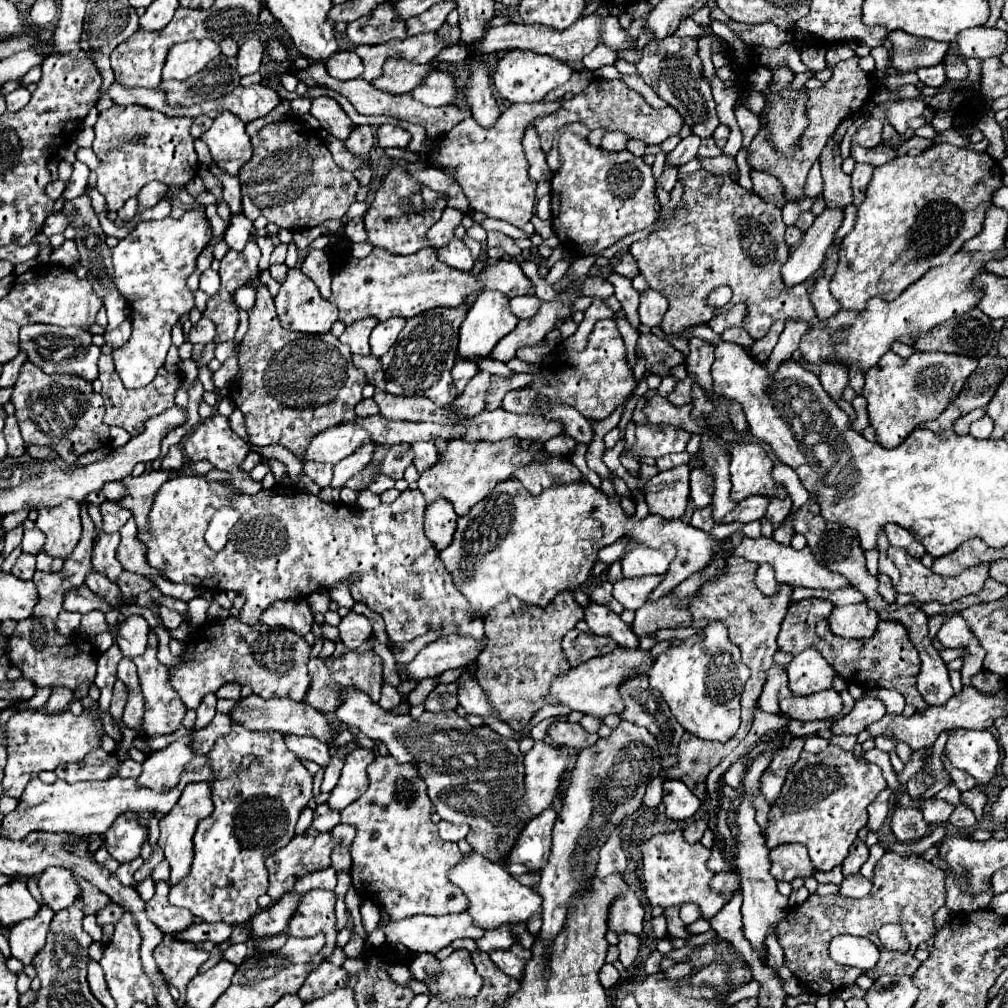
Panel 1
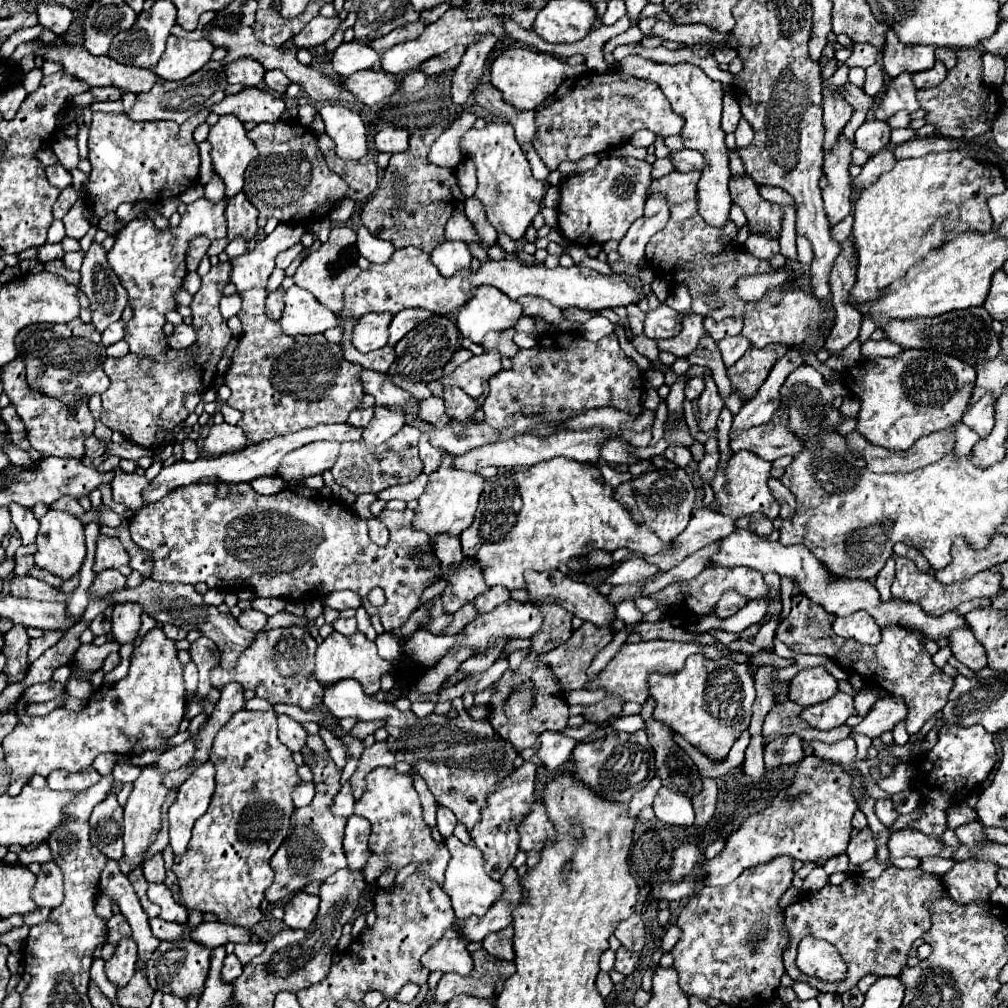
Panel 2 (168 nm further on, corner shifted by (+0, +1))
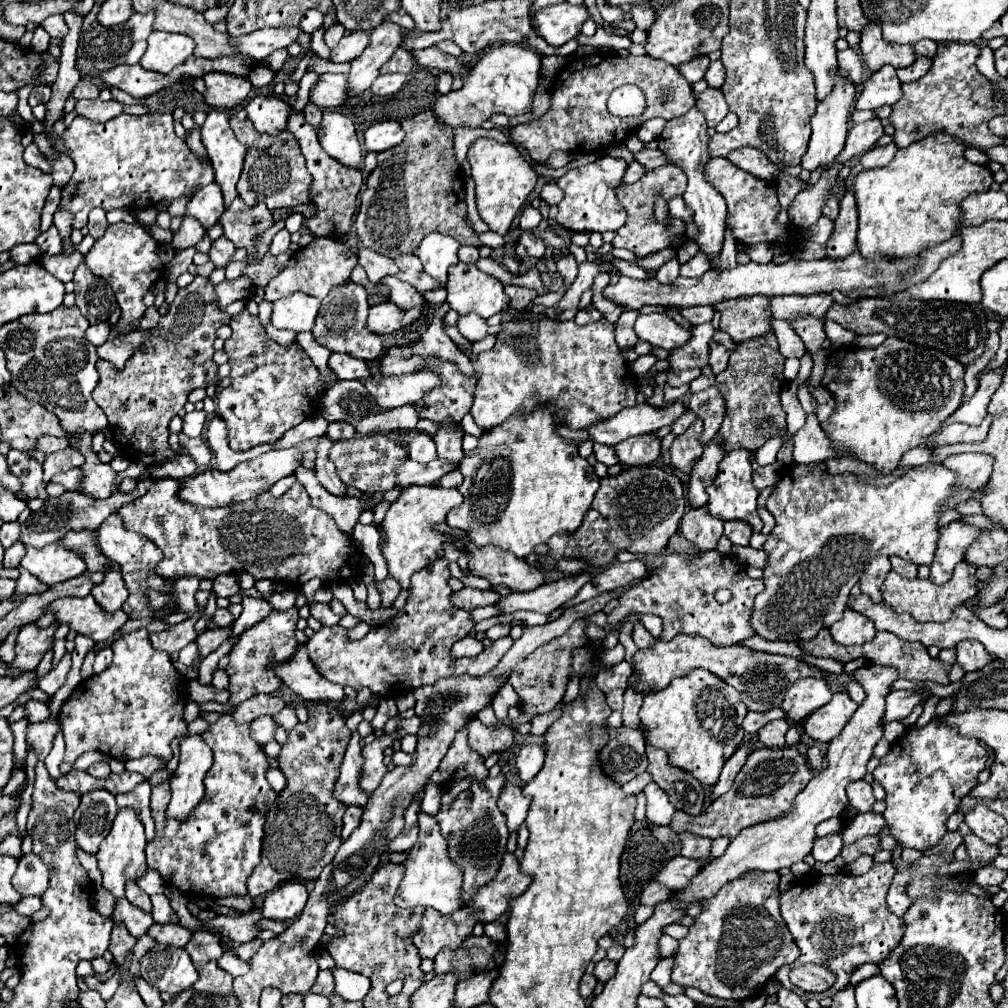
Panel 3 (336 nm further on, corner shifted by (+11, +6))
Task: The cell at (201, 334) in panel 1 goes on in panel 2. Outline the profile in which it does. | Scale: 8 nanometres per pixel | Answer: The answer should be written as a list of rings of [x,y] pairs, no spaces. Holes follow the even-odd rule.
[[[179,325],[175,327],[175,333],[171,337],[167,337],[167,343],[171,349],[187,349],[197,341],[197,333],[193,325]]]

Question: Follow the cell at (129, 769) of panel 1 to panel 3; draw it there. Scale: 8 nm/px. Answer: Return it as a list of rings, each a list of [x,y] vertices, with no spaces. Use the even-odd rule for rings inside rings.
[[[96,762],[96,764],[92,764],[88,770],[86,770],[90,776],[94,776],[94,778],[108,778],[110,776],[110,766],[108,766],[108,762]]]

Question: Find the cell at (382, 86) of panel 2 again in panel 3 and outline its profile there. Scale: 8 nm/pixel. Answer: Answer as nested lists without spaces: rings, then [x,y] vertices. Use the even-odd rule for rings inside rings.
[[[322,74],[318,84],[310,90],[310,102],[320,108],[338,108],[346,104],[350,92],[346,90],[346,74]]]

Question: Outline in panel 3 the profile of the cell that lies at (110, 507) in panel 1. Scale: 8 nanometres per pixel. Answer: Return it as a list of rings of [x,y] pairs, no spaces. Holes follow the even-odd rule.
[[[120,514],[108,516],[106,522],[96,530],[96,534],[100,540],[102,554],[122,566],[124,582],[126,582],[128,592],[130,592],[122,610],[126,614],[130,614],[132,618],[164,618],[164,616],[172,614],[172,612],[152,612],[152,608],[148,608],[148,600],[144,600],[144,592],[148,588],[160,588],[160,592],[164,592],[164,590],[168,592],[168,584],[172,584],[172,580],[160,580],[160,576],[156,576],[156,564],[162,560],[160,548],[156,548],[156,544],[152,544],[150,540],[144,540],[138,532],[124,528]]]

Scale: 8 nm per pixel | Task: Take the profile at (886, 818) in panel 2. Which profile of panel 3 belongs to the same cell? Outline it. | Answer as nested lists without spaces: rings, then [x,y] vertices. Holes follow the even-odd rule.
[[[856,780],[856,782],[848,784],[846,794],[848,794],[850,806],[854,806],[858,812],[868,812],[868,810],[872,810],[874,796],[872,796],[872,786],[870,786],[868,782]]]

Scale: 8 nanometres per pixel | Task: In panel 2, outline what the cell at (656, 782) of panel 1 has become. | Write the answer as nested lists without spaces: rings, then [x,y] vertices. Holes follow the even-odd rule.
[[[653,777],[653,779],[651,779],[651,781],[641,789],[641,791],[637,791],[637,793],[633,795],[631,803],[629,803],[629,817],[633,817],[633,819],[639,817],[641,809],[653,803],[653,799],[657,797],[659,787],[661,787],[661,781],[659,781],[657,777]]]

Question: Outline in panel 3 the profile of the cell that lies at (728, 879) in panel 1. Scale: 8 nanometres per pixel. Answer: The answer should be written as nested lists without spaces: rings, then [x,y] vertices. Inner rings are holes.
[[[746,872],[746,876],[740,876],[738,880],[726,884],[714,898],[704,900],[702,914],[696,918],[694,926],[690,926],[688,936],[680,940],[680,948],[674,956],[672,982],[680,986],[694,986],[708,996],[724,1000],[744,1000],[756,996],[764,988],[764,984],[778,972],[778,968],[792,964],[800,956],[800,950],[796,948],[796,942],[792,940],[792,934],[788,932],[780,916],[778,882],[778,872]]]

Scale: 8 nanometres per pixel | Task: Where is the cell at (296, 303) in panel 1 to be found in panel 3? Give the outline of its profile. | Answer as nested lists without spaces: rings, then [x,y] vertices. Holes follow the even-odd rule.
[[[296,292],[274,302],[274,312],[270,322],[274,328],[280,328],[280,330],[284,328],[294,332],[306,332],[306,330],[312,330],[318,308],[320,308],[320,300],[308,294]]]

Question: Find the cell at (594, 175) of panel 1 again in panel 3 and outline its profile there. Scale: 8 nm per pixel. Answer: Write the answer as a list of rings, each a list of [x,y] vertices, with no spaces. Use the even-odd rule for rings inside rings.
[[[600,156],[596,162],[574,168],[566,172],[562,178],[558,178],[558,186],[562,188],[564,198],[558,204],[556,222],[572,232],[606,232],[606,230],[616,232],[620,226],[624,226],[626,212],[618,202],[614,190],[622,182],[626,166],[628,164],[624,160]]]

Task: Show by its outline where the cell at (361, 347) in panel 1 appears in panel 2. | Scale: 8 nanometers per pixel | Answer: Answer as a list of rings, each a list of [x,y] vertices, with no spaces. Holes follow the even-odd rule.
[[[367,313],[353,327],[351,341],[357,351],[369,353],[387,345],[387,327],[391,323],[391,313]]]

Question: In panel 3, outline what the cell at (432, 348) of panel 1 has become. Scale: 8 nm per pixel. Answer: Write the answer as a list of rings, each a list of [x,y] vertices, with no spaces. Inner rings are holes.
[[[440,424],[442,428],[434,436],[436,448],[438,448],[438,458],[448,460],[448,464],[456,464],[462,460],[462,432],[456,430],[456,424]]]

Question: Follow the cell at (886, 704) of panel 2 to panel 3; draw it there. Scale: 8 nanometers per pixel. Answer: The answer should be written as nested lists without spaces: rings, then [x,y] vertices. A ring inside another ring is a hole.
[[[892,690],[886,698],[886,716],[884,724],[892,720],[904,720],[918,704],[922,704],[924,696],[914,690]]]

